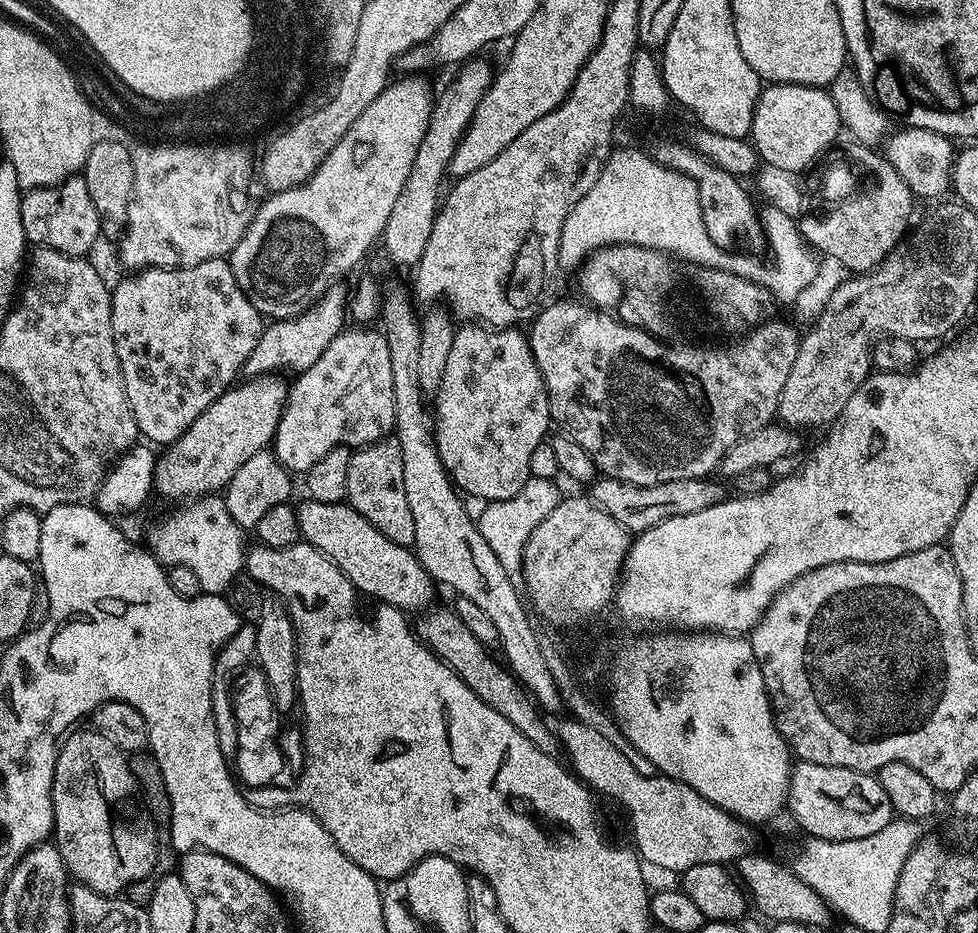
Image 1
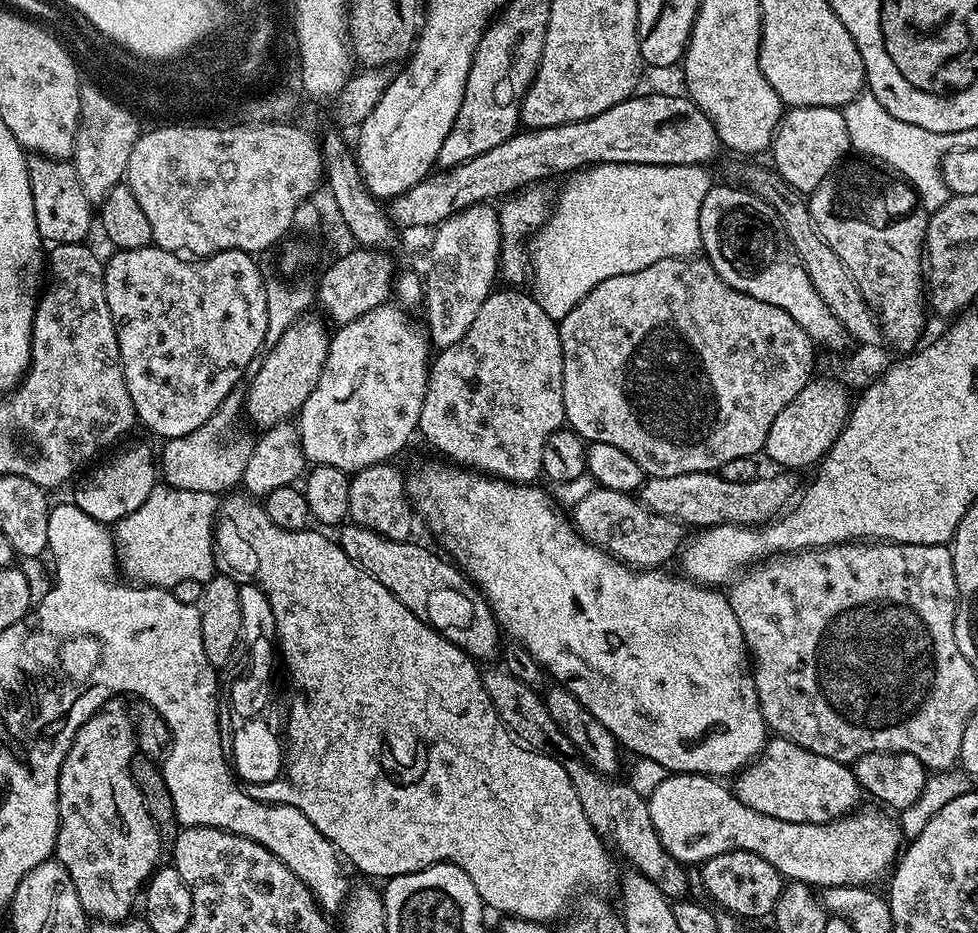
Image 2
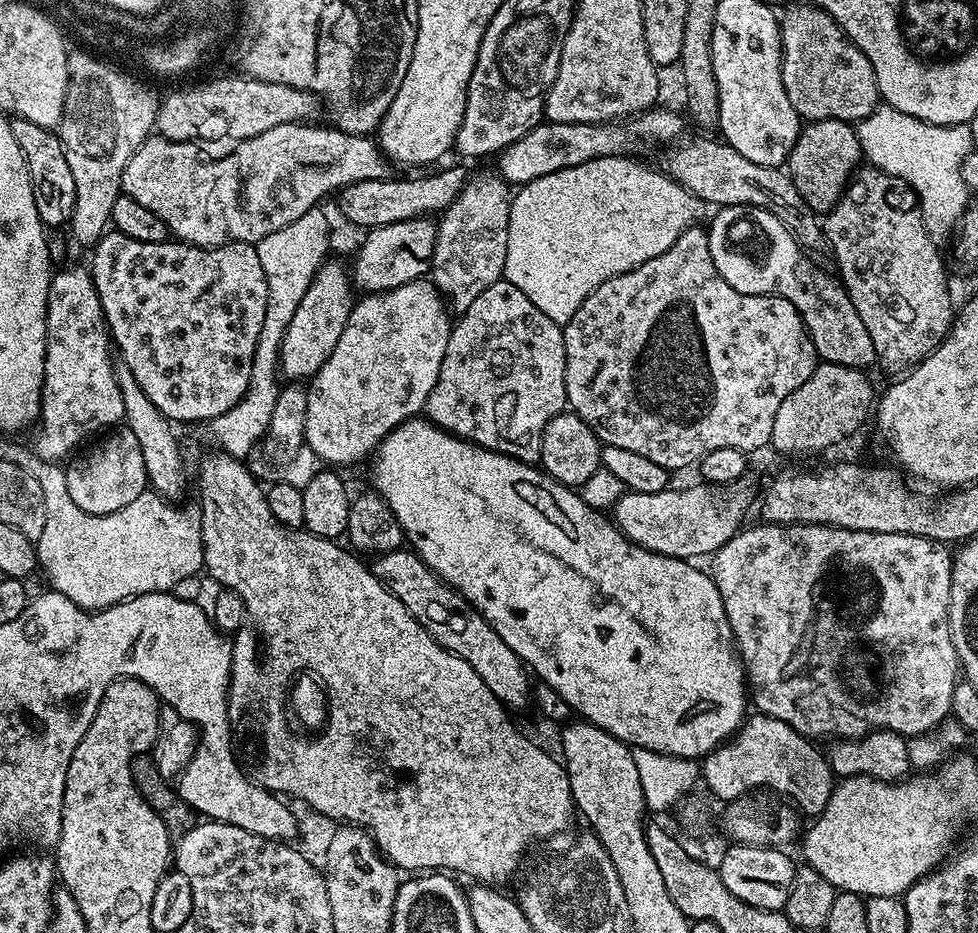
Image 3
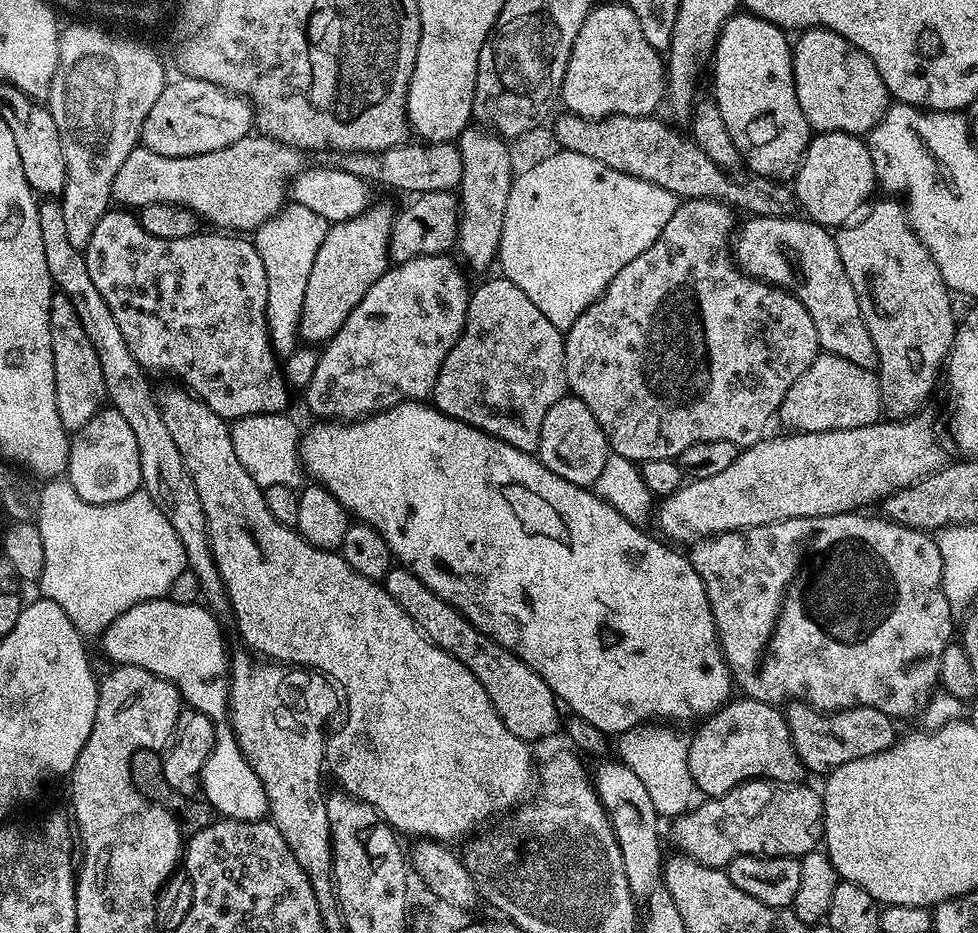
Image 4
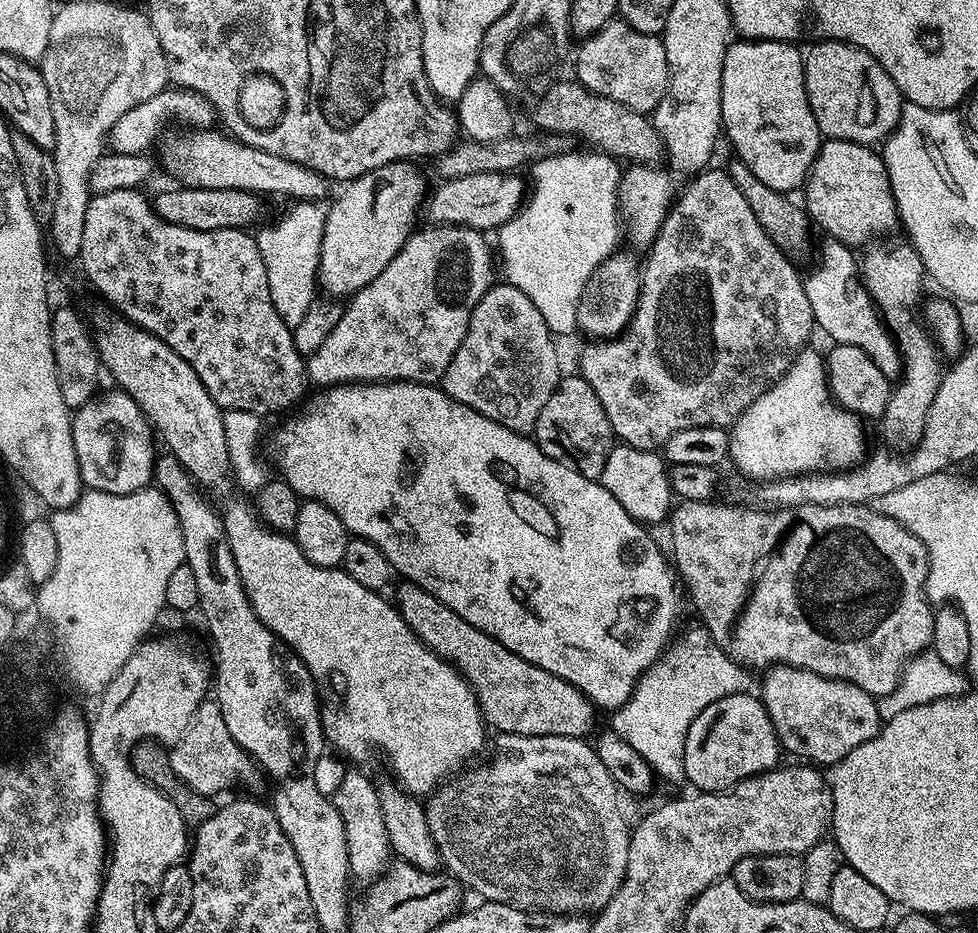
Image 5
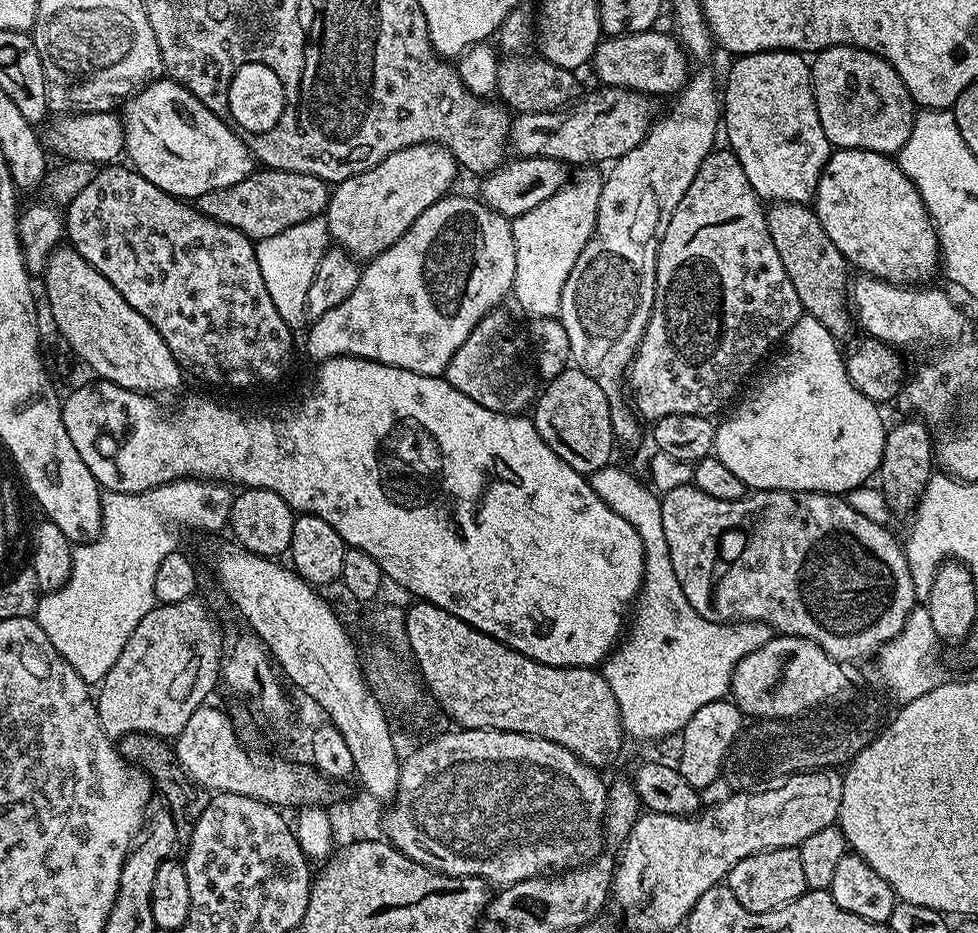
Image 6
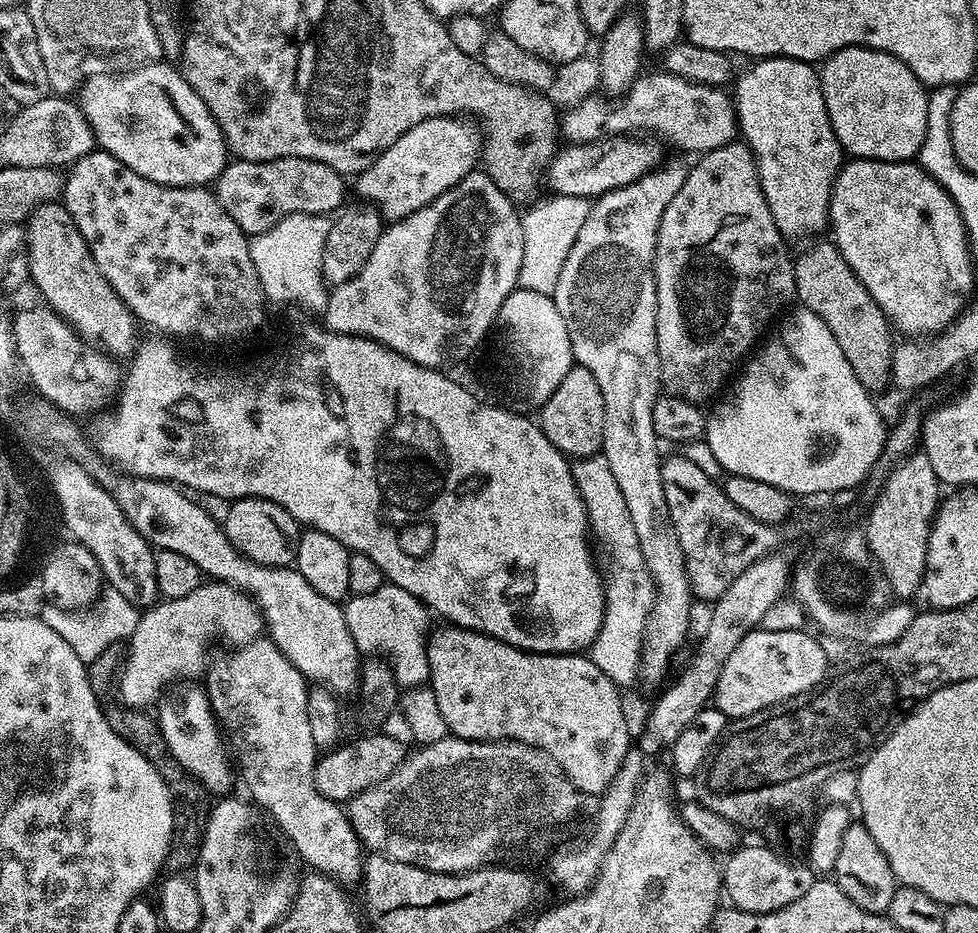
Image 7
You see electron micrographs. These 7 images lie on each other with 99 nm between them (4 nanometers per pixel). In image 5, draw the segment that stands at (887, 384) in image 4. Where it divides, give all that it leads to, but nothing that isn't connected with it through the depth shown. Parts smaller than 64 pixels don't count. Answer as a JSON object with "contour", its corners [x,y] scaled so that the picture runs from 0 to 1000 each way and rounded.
{"contour":[[[908,259],[893,260],[887,267],[889,270],[881,274],[878,285],[888,314],[892,316],[892,325],[896,327],[904,346],[908,348],[908,354],[920,375],[922,402],[909,419],[908,434],[904,445],[899,447],[898,454],[905,474],[909,476],[905,477],[917,486],[924,487],[937,479],[947,461],[947,448],[951,444],[955,422],[959,422],[961,413],[963,378],[957,372],[952,355],[946,350],[939,338],[939,331],[943,326],[941,316],[945,313],[945,300],[947,304],[945,282],[941,280],[941,273],[933,267],[931,260],[904,260]]]}

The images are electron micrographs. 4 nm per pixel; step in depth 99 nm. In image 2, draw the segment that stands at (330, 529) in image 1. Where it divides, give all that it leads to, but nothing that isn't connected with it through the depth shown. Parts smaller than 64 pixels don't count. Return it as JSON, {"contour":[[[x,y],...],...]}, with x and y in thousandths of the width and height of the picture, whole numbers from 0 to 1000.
{"contour":[[[359,559],[353,561],[347,570],[346,582],[354,598],[358,598],[366,608],[374,611],[374,615],[387,620],[387,624],[391,624],[391,628],[395,628],[395,632],[399,632],[399,637],[403,637],[403,641],[407,641],[407,645],[415,650],[415,654],[422,656],[435,669],[440,669],[445,677],[449,677],[461,690],[468,692],[484,707],[503,710],[506,708],[503,707],[506,703],[508,706],[509,696],[513,690],[513,674],[507,667],[507,659],[503,657],[503,651],[499,648],[495,638],[461,599],[455,598],[449,591],[441,592],[421,579],[397,579],[391,572],[382,572],[382,568],[374,568]]]}

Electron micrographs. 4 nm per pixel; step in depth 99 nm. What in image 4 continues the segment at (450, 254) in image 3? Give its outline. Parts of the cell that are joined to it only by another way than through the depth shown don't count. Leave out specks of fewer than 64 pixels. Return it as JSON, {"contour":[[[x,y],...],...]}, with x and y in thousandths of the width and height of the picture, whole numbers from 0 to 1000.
{"contour":[[[491,135],[475,137],[468,151],[472,165],[472,191],[468,203],[470,241],[464,266],[470,269],[469,278],[487,292],[497,290],[502,283],[504,286],[511,269],[513,234],[517,234],[517,212],[521,212],[526,192],[524,163],[515,154],[518,153],[506,141]]]}

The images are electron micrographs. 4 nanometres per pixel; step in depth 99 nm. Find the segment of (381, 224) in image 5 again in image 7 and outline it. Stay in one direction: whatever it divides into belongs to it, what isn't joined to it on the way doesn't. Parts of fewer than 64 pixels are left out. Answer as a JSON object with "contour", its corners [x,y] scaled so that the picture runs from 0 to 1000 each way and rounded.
{"contour":[[[445,124],[427,131],[407,152],[381,171],[373,184],[363,190],[364,206],[369,215],[389,226],[394,237],[404,238],[431,225],[444,212],[456,208],[482,184],[488,183],[493,171],[493,141],[484,130],[470,124]]]}

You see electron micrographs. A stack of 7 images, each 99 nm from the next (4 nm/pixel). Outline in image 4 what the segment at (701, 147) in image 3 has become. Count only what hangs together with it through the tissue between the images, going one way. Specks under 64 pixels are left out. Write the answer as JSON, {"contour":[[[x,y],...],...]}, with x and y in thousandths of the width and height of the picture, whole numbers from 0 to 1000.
{"contour":[[[582,120],[575,122],[567,125],[566,146],[576,162],[607,169],[625,181],[685,204],[699,214],[737,214],[772,232],[802,233],[815,226],[813,207],[803,196],[774,188],[755,195],[741,181],[727,174],[704,147],[693,144],[671,124],[624,123],[605,130]]]}

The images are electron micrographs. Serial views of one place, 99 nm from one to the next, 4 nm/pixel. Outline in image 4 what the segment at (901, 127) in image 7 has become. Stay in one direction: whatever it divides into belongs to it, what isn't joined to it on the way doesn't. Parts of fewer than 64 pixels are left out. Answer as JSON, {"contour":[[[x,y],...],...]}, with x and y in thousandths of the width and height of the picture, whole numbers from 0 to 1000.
{"contour":[[[824,30],[815,39],[818,40],[812,43],[810,53],[812,92],[827,137],[834,144],[867,141],[879,146],[891,141],[910,110],[902,79],[898,79],[894,66],[848,30]]]}

